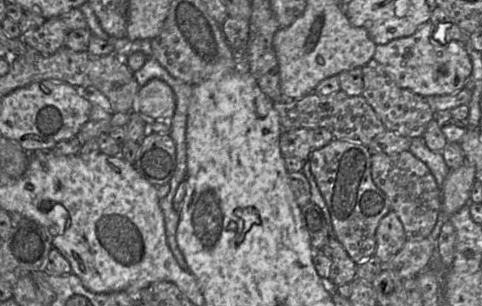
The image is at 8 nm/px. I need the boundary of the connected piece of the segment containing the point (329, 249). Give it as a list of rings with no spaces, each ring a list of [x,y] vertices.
[[[336,237],[330,238],[321,251],[330,263],[329,276],[323,279],[328,285],[350,284],[356,278],[356,263]]]

